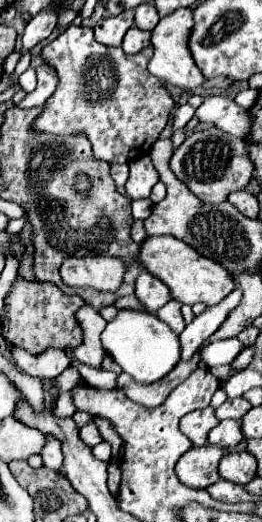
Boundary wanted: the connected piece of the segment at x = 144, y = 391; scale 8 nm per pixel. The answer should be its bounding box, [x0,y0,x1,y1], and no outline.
[116,353,200,409]

